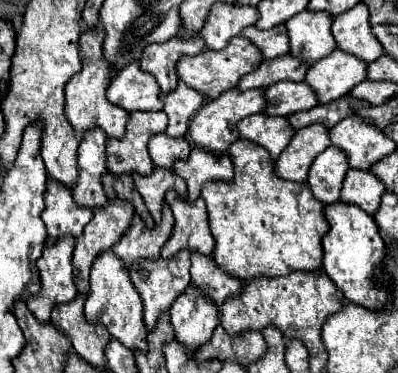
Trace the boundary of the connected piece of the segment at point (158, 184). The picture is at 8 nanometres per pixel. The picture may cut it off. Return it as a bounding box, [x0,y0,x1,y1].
[133,168,187,224]

